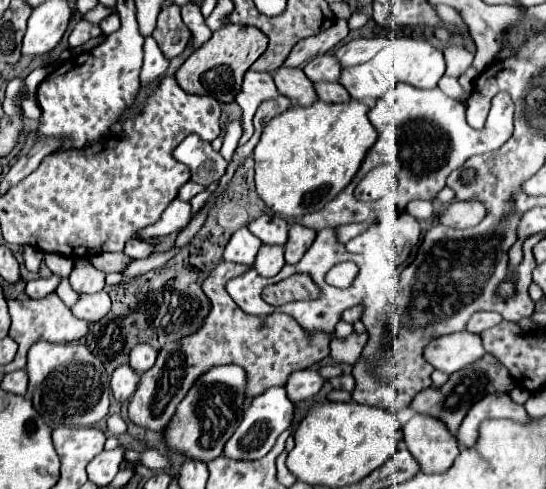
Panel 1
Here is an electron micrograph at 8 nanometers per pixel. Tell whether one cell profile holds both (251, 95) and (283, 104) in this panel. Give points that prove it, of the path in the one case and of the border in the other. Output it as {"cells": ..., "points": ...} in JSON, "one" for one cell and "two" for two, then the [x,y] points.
{"cells":"two","points":[[247,142],[255,132],[255,127],[253,126],[253,118],[257,113],[258,107],[263,102],[265,102],[265,100],[276,98],[279,95]]}

